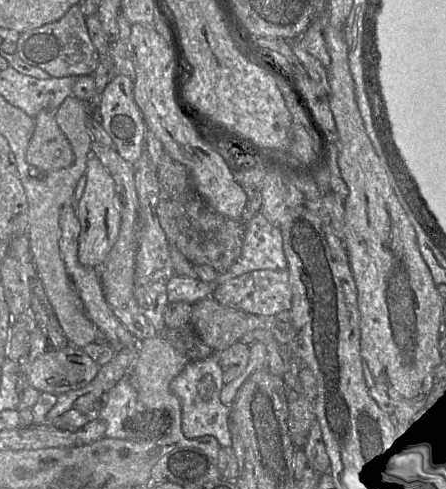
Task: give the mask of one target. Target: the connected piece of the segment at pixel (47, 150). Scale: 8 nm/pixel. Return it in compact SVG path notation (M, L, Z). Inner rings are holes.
M43 109L34 119L35 130L26 150L27 162L43 173L70 166L73 150L56 122L55 111Z

